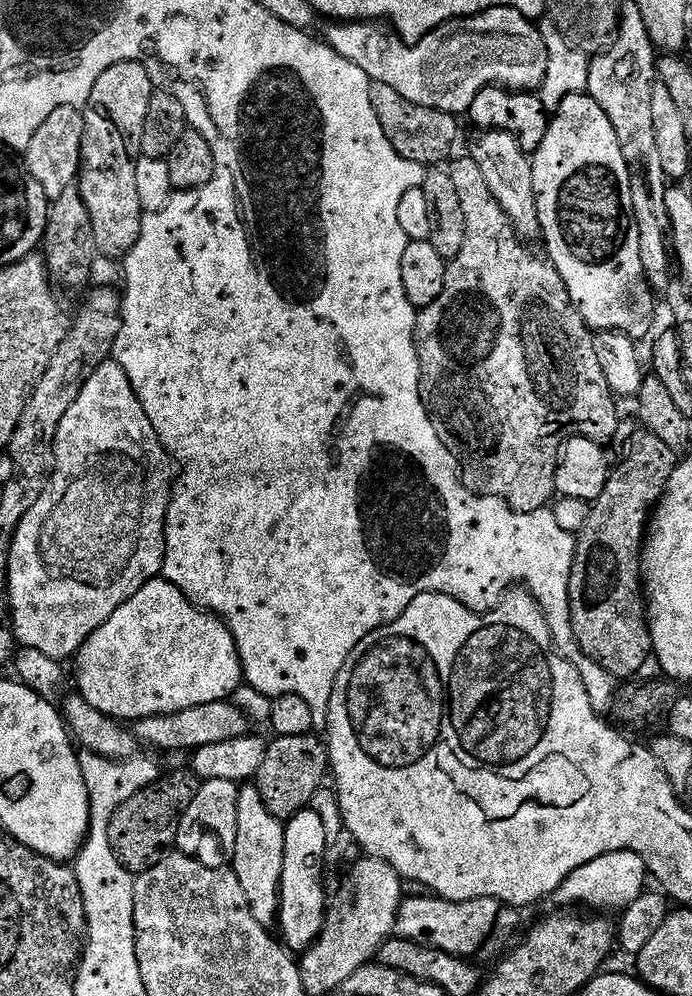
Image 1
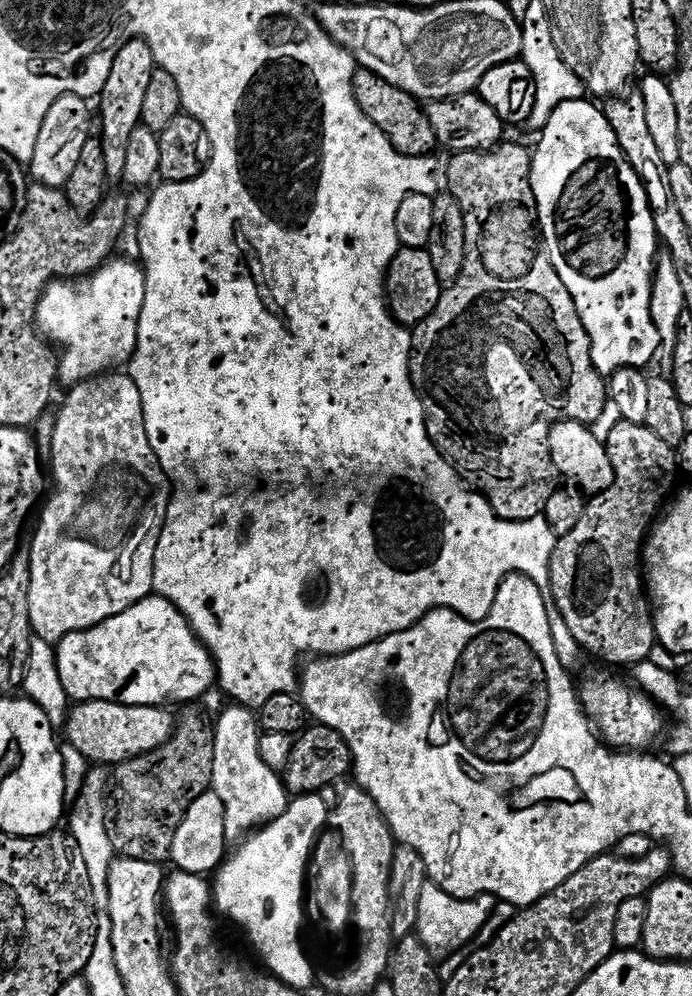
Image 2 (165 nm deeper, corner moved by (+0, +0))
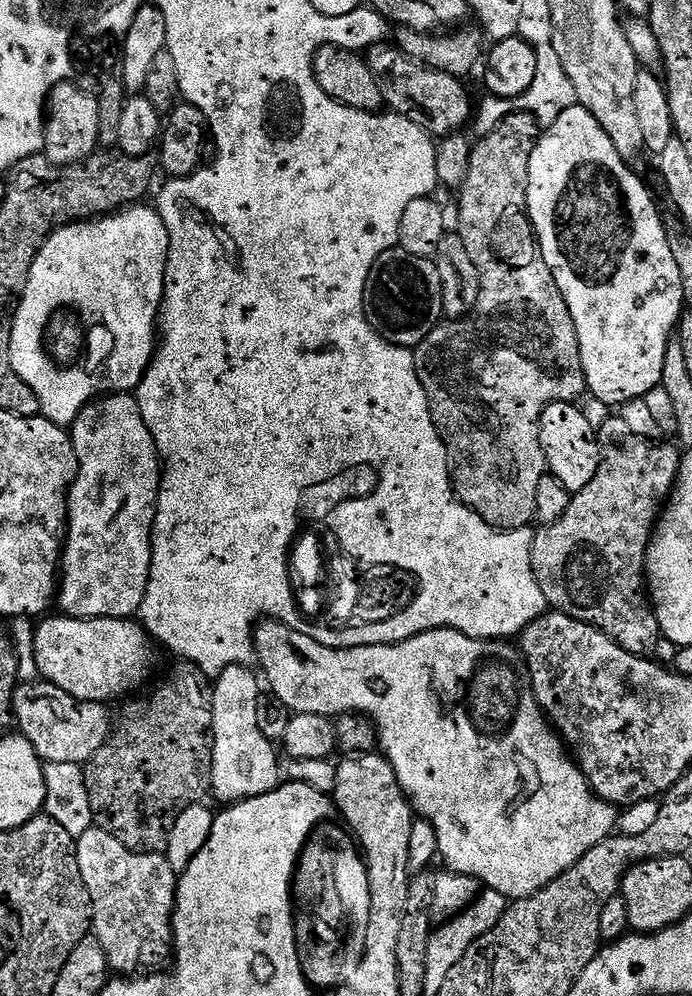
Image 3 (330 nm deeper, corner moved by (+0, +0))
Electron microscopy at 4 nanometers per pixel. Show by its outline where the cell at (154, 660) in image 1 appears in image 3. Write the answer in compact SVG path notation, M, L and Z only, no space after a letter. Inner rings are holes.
M56 614L53 620L44 618L35 629L34 659L39 675L45 681L70 694L79 700L104 704L115 696L124 696L132 692L148 676L148 667L152 664L153 641L147 631L139 623L126 620L76 620L73 616Z

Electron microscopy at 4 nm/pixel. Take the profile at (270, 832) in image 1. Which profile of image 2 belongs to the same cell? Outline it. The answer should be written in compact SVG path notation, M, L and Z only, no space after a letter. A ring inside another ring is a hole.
M228 706L215 721L214 727L214 774L211 791L222 798L226 810L226 838L240 842L265 825L272 824L288 808L290 793L284 786L281 773L270 770L262 762L260 738L262 729L253 709Z

